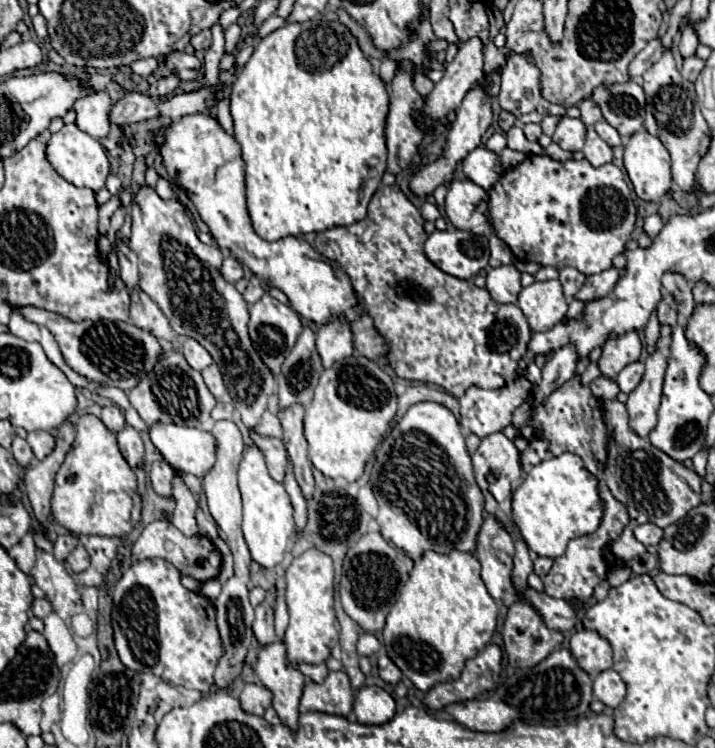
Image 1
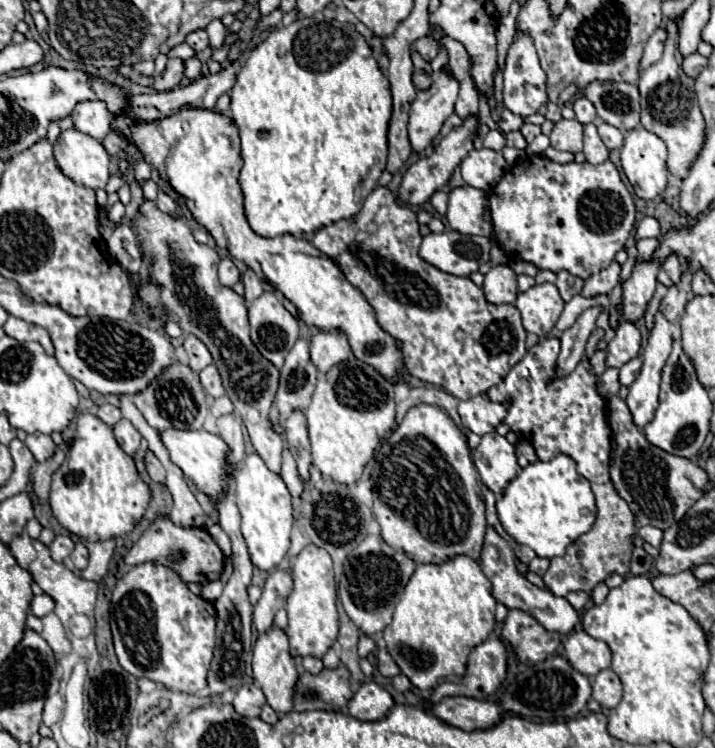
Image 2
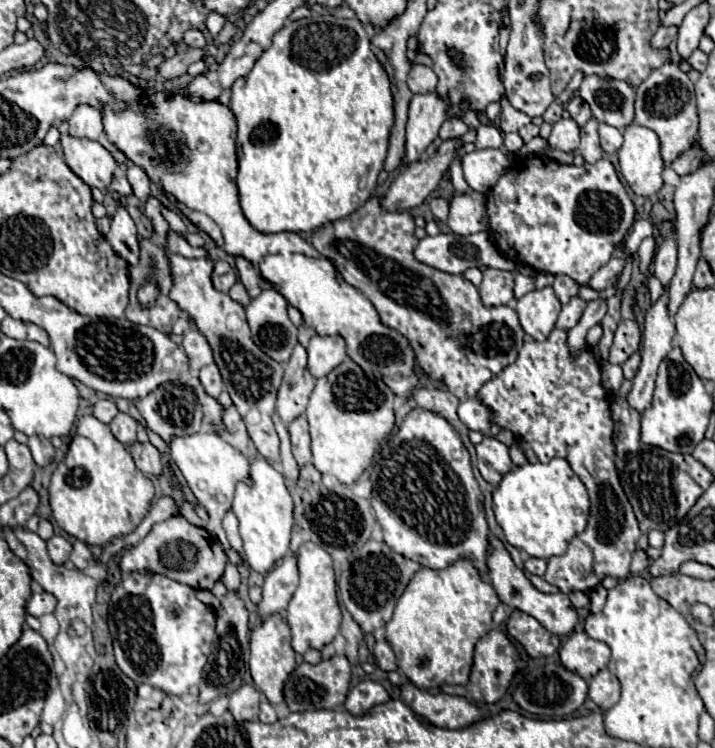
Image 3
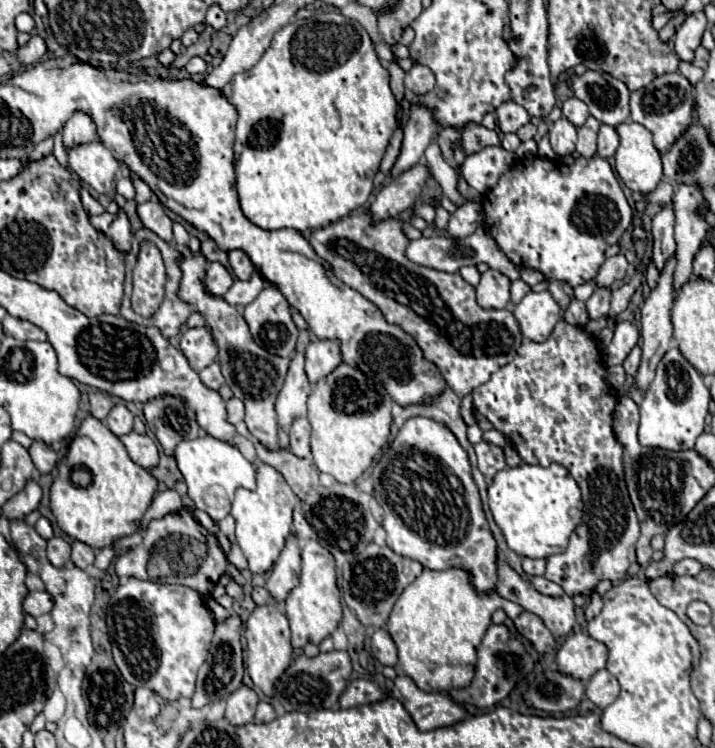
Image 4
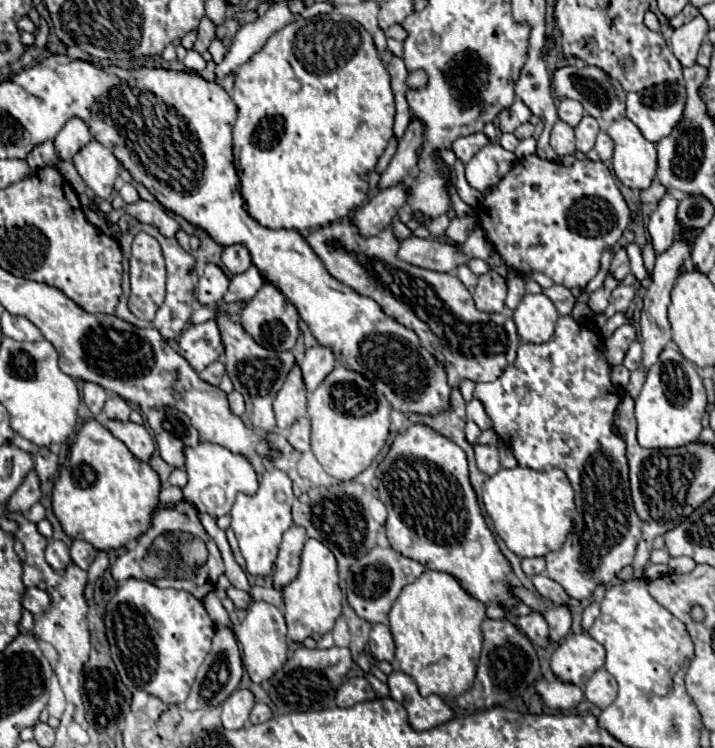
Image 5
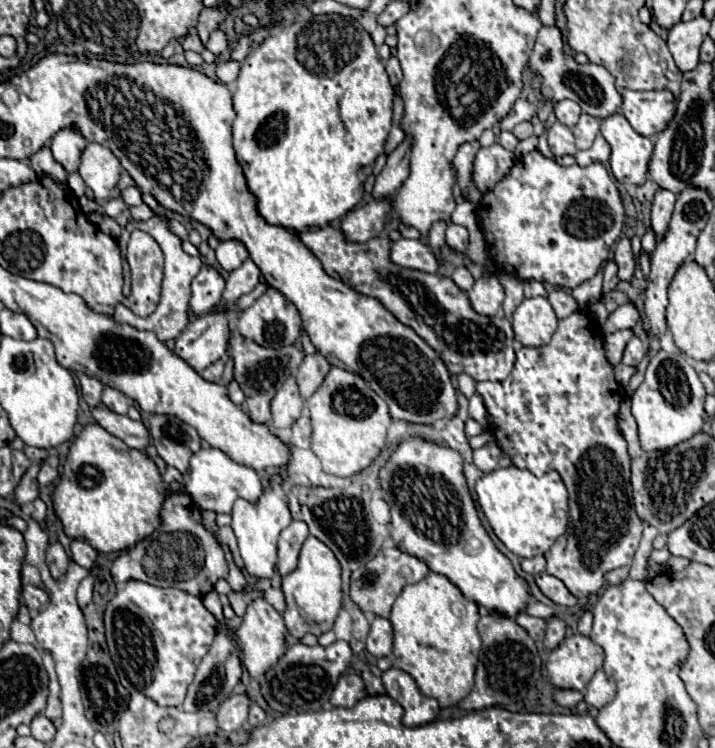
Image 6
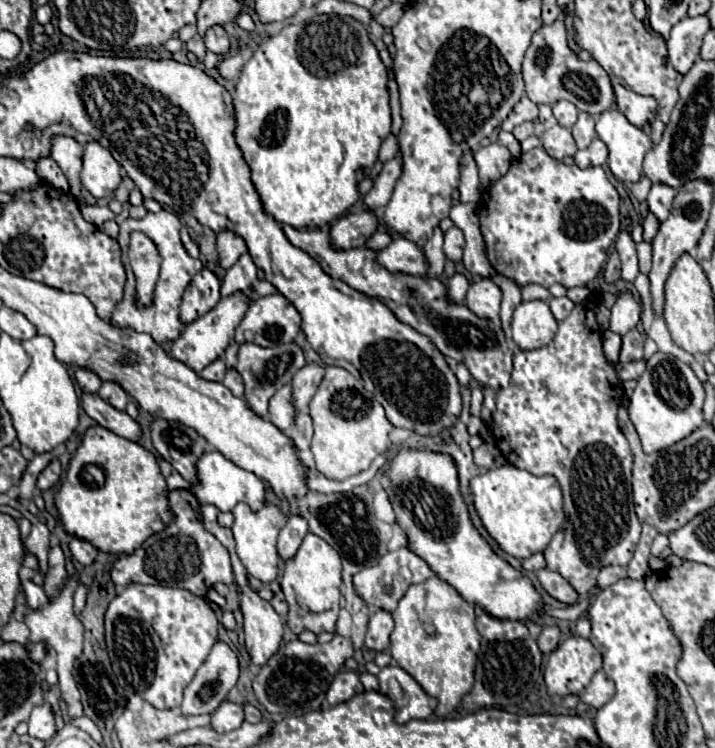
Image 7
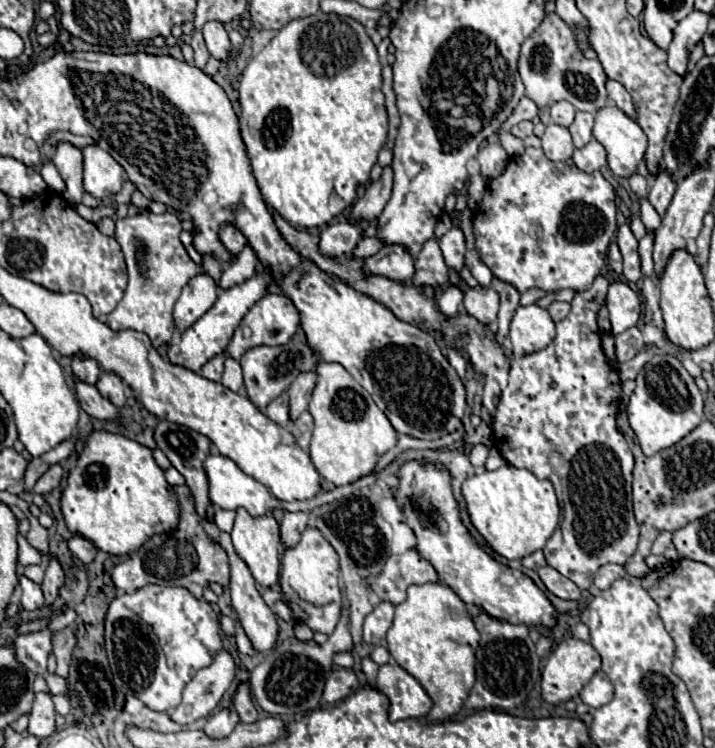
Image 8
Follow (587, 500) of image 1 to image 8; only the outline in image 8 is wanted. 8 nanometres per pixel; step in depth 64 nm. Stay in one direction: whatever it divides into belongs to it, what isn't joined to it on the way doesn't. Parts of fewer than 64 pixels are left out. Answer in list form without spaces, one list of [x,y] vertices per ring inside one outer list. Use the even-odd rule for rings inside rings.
[[[510,464],[468,478],[462,484],[462,494],[476,530],[488,540],[494,552],[508,560],[522,560],[542,550],[560,522],[560,506],[552,482],[538,480],[532,472],[518,470]]]

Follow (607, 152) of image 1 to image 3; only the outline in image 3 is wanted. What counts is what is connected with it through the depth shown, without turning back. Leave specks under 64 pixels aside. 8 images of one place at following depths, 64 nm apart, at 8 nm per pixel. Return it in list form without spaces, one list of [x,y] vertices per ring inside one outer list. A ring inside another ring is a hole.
[[[594,118],[582,128],[582,142],[578,152],[584,156],[588,164],[596,164],[600,158],[604,158],[604,150],[598,140],[598,124]]]

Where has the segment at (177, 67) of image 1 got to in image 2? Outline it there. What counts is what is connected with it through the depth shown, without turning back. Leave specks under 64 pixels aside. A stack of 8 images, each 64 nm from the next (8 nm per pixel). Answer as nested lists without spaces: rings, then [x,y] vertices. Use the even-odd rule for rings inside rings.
[[[196,56],[184,60],[184,76],[186,76],[186,78],[194,80],[194,78],[200,76],[200,72],[202,72],[202,64],[200,64],[200,60],[198,60]]]

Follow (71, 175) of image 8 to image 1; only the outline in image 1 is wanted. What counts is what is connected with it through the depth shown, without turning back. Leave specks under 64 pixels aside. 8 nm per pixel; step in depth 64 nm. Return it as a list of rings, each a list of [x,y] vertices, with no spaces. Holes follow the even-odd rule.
[[[92,90],[90,94],[74,102],[76,126],[86,134],[90,134],[92,138],[104,138],[110,130],[110,120],[108,120],[110,108],[112,108],[112,100],[108,92]]]

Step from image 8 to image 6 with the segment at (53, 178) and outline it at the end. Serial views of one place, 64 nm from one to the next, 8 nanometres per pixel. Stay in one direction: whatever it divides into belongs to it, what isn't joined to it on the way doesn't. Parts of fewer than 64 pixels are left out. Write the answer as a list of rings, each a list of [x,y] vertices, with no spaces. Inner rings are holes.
[[[42,148],[36,154],[32,154],[30,156],[30,166],[36,170],[36,174],[52,174],[52,178],[56,178],[56,182],[66,184],[66,174],[68,172],[56,162],[50,148]]]

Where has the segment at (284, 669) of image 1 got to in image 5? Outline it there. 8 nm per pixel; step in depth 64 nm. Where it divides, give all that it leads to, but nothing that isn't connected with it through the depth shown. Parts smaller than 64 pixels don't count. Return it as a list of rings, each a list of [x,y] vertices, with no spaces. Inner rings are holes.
[[[254,602],[244,622],[240,626],[234,626],[234,632],[236,632],[238,642],[244,648],[242,662],[252,682],[262,684],[264,680],[270,680],[284,666],[284,662],[288,662],[288,642],[286,642],[288,628],[286,628],[284,614],[276,606],[266,604],[266,602]]]

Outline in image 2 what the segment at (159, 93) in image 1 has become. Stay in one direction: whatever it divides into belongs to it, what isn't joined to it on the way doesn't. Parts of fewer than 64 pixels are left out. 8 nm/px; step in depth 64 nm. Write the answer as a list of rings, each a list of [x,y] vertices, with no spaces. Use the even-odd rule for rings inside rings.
[[[180,58],[168,60],[166,70],[164,70],[160,76],[154,78],[152,88],[154,88],[156,92],[168,92],[168,90],[176,88],[176,86],[180,84],[180,80],[182,80],[182,70],[184,70],[184,66],[182,66],[182,60],[180,60]]]

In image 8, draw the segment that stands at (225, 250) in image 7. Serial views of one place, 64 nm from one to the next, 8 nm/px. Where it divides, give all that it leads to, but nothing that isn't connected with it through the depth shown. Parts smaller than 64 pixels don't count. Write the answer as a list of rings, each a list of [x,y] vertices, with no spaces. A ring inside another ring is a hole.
[[[222,226],[220,228],[220,242],[224,244],[224,248],[230,252],[230,256],[232,258],[236,258],[240,252],[242,252],[242,248],[246,246],[246,238],[240,234],[240,230],[236,230],[234,226]]]

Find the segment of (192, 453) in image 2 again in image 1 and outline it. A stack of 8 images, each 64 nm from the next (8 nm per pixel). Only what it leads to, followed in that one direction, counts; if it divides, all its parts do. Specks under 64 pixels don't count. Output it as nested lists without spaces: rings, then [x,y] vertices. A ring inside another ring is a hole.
[[[158,420],[150,426],[150,440],[164,460],[184,474],[204,476],[214,466],[216,442],[208,432]]]

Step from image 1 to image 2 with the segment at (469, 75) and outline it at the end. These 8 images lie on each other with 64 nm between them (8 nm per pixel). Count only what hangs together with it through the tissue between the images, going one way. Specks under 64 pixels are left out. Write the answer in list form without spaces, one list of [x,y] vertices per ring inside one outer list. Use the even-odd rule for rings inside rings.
[[[448,70],[434,76],[428,90],[420,90],[410,108],[410,142],[414,152],[422,152],[438,134],[444,120],[454,114],[460,80]]]

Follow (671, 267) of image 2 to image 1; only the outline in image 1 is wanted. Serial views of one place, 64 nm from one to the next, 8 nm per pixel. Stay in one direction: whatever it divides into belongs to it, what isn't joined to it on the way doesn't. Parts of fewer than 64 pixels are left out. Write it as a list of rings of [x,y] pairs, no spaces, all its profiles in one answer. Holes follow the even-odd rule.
[[[664,274],[664,288],[674,296],[678,304],[678,316],[682,316],[682,320],[688,320],[696,308],[690,282],[686,278],[680,278],[680,274]]]

